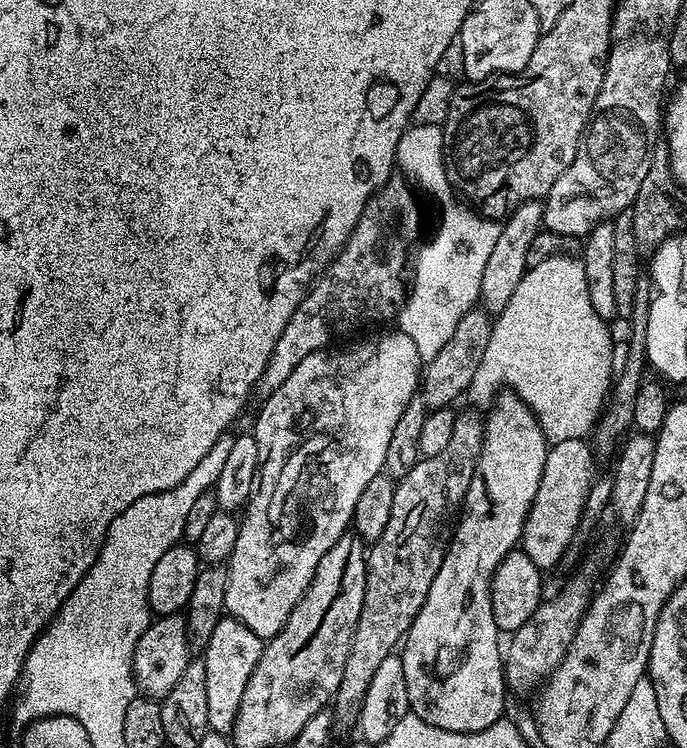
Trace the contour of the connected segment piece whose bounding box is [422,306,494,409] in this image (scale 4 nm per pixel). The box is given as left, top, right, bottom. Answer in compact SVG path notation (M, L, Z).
M483 307L471 308L458 322L446 346L438 351L433 360L427 361L422 372L422 399L429 409L455 405L454 402L459 398L460 392L477 383L474 370L478 370L478 362L482 362L482 354L486 354L486 342L490 342L493 323L493 317Z

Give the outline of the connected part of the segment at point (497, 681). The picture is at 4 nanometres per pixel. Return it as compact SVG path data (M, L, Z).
M504 390L495 397L496 409L489 414L488 420L483 421L484 445L480 451L480 457L476 460L474 478L468 487L468 493L464 495L462 511L458 516L458 523L455 525L451 535L448 550L444 556L441 569L434 578L434 586L430 586L430 594L427 594L425 604L414 618L407 635L402 641L402 651L399 653L402 658L402 674L406 674L406 694L410 705L411 715L422 718L430 726L450 730L451 732L481 732L486 730L494 722L498 722L505 715L504 696L506 697L506 681L504 678L504 656L502 655L502 633L499 626L494 622L494 610L492 609L492 579L498 570L498 566L508 554L521 543L524 535L524 523L528 517L530 506L538 494L538 482L542 482L543 466L546 464L546 456L550 447L550 441L544 436L542 426L538 418L530 410L530 406L521 396L511 390Z

